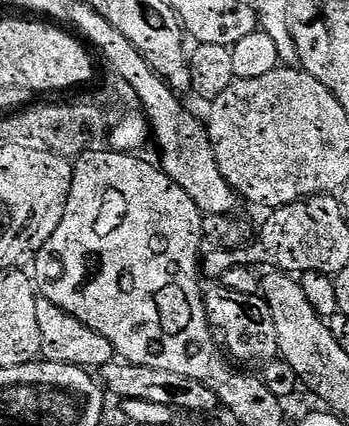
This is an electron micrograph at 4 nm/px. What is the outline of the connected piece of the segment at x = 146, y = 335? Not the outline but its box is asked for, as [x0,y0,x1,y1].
[32,149,224,383]

